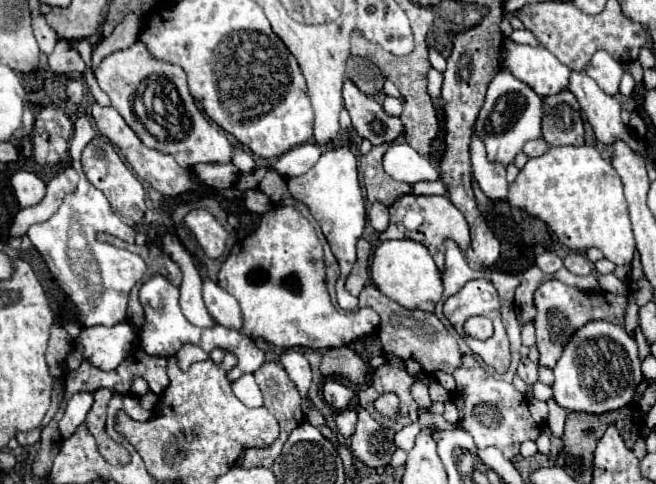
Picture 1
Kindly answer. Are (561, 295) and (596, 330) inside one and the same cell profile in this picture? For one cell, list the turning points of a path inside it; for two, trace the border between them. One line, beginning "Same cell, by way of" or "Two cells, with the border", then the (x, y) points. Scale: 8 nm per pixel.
Two cells, with the border (554, 370), (570, 336), (574, 335), (578, 328), (589, 323), (590, 320), (609, 320), (611, 323), (624, 325)

